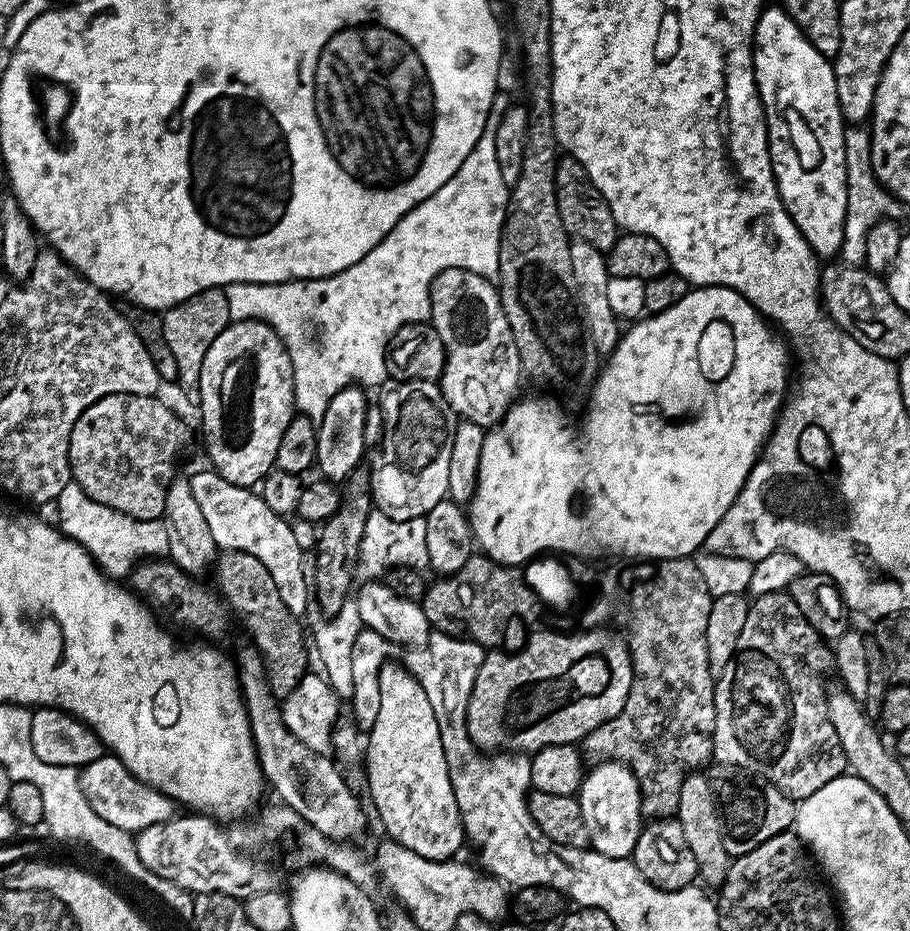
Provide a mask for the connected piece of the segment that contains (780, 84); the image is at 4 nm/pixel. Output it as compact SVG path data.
M768 6L761 11L752 35L752 69L756 89L764 107L764 121L768 127L768 153L772 173L784 208L817 257L835 257L844 241L848 187L844 145L846 121L840 113L832 60L814 50L814 46L804 37L802 30L783 8Z

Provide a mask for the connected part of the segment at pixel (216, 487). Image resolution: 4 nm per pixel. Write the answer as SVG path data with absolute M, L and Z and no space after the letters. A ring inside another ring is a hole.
M214 470L207 471L194 473L190 476L190 483L194 499L206 517L206 526L210 526L210 534L214 534L217 549L254 554L254 558L270 570L270 578L274 578L274 586L278 586L278 594L282 594L282 602L286 602L297 618L303 617L308 600L310 604L310 576L304 573L304 552L300 549L295 530L283 515L266 506L259 491L234 486L234 482L226 482L226 478Z

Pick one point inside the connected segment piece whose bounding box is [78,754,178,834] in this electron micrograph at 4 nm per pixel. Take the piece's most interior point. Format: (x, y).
(114, 792)

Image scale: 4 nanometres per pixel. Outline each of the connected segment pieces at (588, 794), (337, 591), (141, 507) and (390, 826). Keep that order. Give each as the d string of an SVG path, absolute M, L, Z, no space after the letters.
M606 760L595 765L587 773L578 793L582 814L588 826L588 842L593 852L601 852L610 858L627 860L640 837L640 829L646 823L644 802L640 784L627 764L618 760Z
M359 466L343 481L338 510L329 520L319 525L320 537L316 540L316 576L314 572L314 600L325 608L325 613L335 614L349 601L348 590L352 575L357 575L362 538L366 534L366 518L374 510L372 503L372 473Z
M110 394L106 398L98 398L98 402L91 404L88 409L74 422L74 430L70 434L70 466L72 467L72 480L85 491L94 502L101 503L102 506L113 508L122 514L129 515L130 518L142 520L159 520L166 510L166 494L168 487L172 485L176 472L176 459L180 456L180 451L188 444L188 428L180 421L180 416L172 408L167 408L156 396L139 396L138 394Z
M389 662L380 668L380 705L378 706L378 718L374 718L374 726L366 732L366 760L368 756L368 790L372 794L372 804L380 815L380 824L385 828L387 839L406 846L406 850L414 850L414 854L422 854L422 858L431 860L451 860L457 855L460 847L465 847L464 823L458 810L458 802L454 798L454 786L450 782L450 774L446 766L446 754L442 750L442 734L438 730L438 718L434 718L434 706L430 706L430 698L426 698L426 690L408 671L403 663Z

